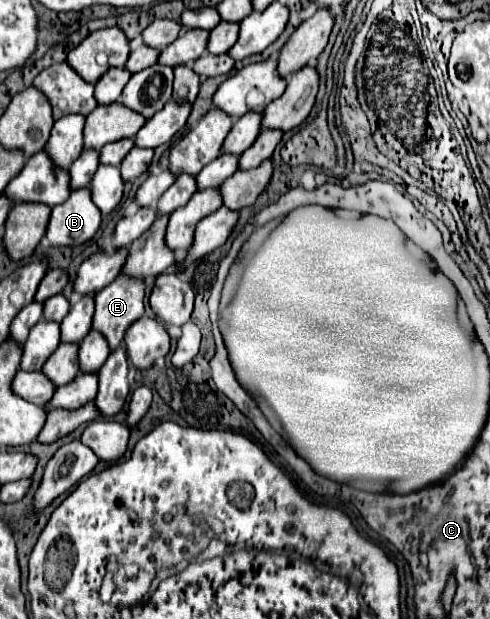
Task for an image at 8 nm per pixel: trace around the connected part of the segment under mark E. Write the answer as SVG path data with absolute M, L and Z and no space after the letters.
M116 277L108 287L104 287L104 291L94 295L94 317L92 317L92 329L102 333L104 339L110 345L110 351L114 351L118 345L122 345L124 333L126 329L144 315L144 289L140 287L140 283L132 283L132 279L120 279Z

